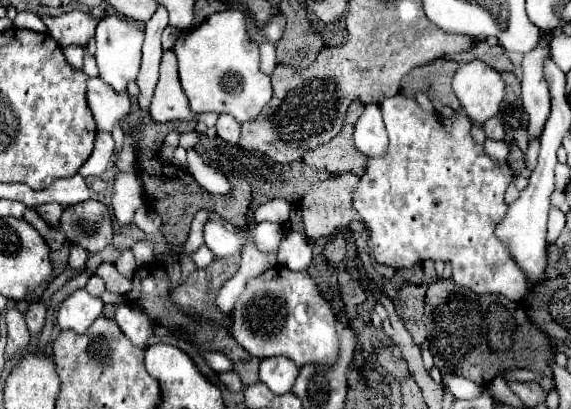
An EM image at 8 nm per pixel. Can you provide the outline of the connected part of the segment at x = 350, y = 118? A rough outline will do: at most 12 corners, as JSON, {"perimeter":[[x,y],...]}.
{"perimeter":[[353,101],[339,135],[305,153],[309,167],[362,175],[367,157],[353,143],[363,105]]}

